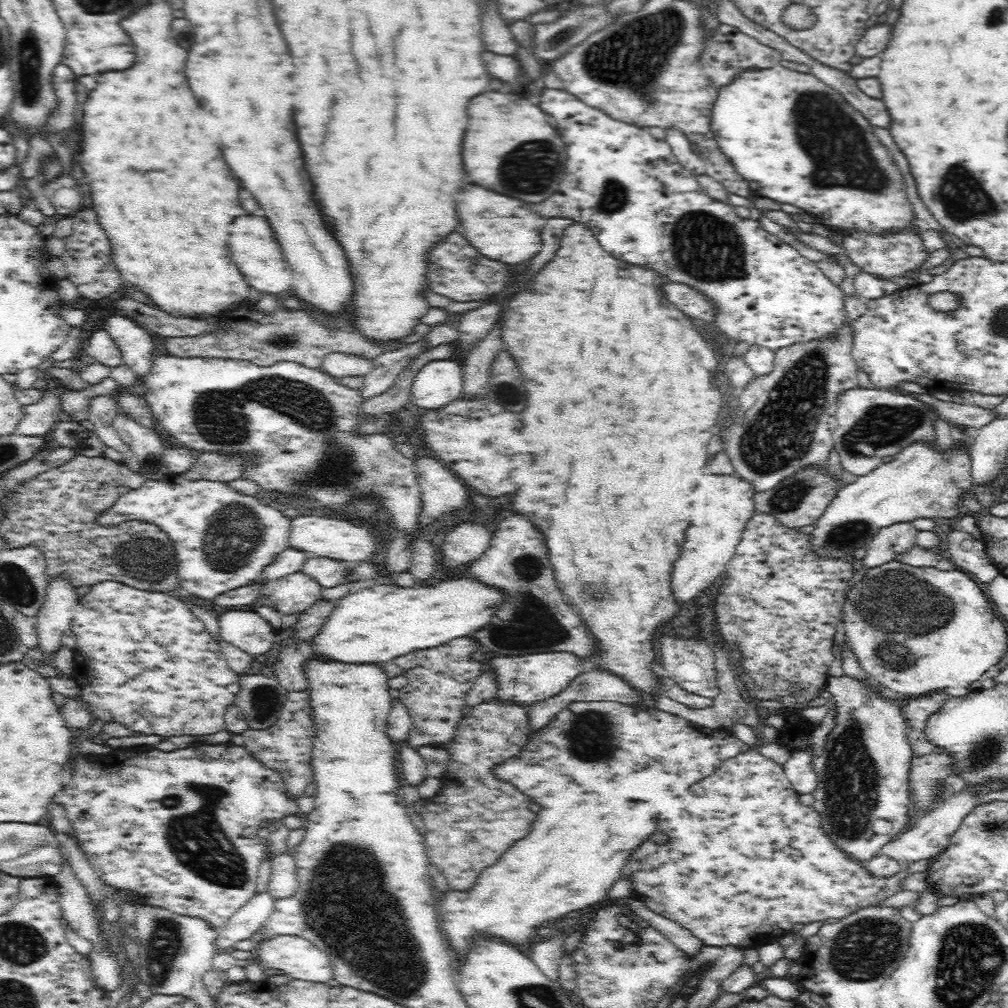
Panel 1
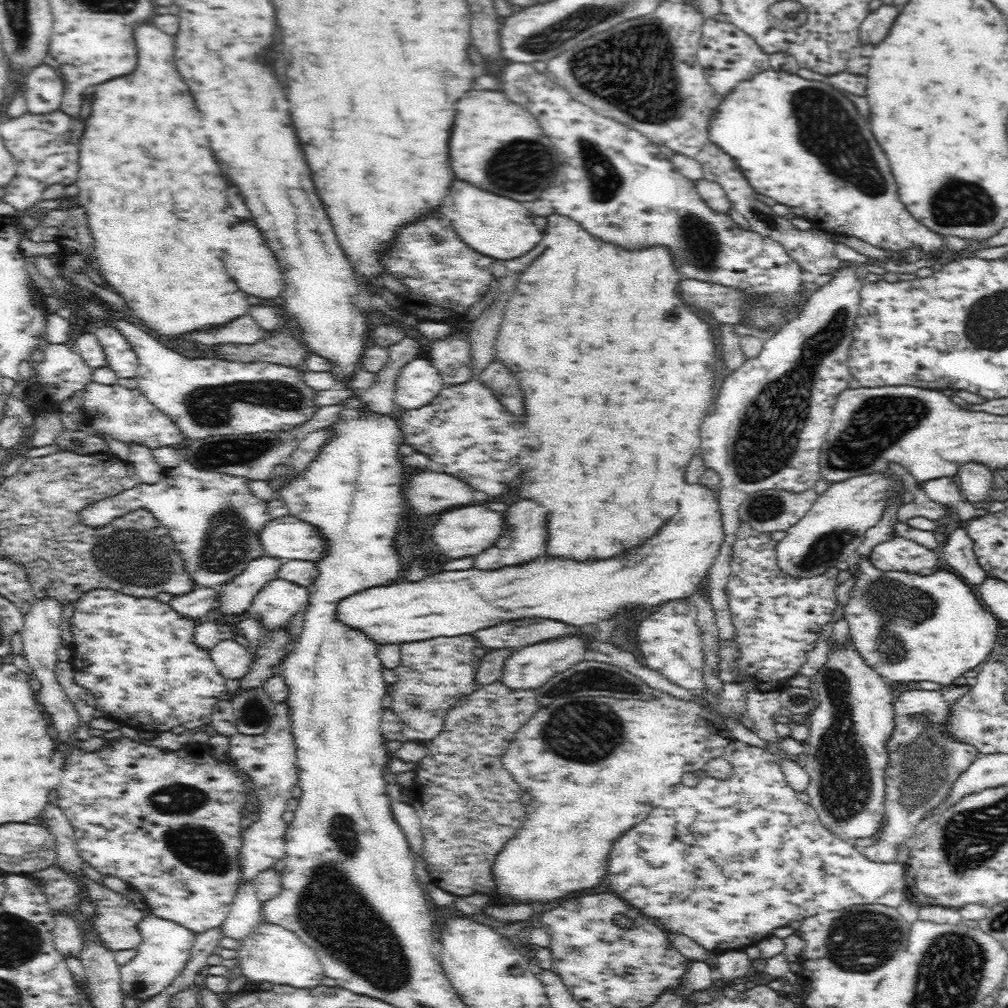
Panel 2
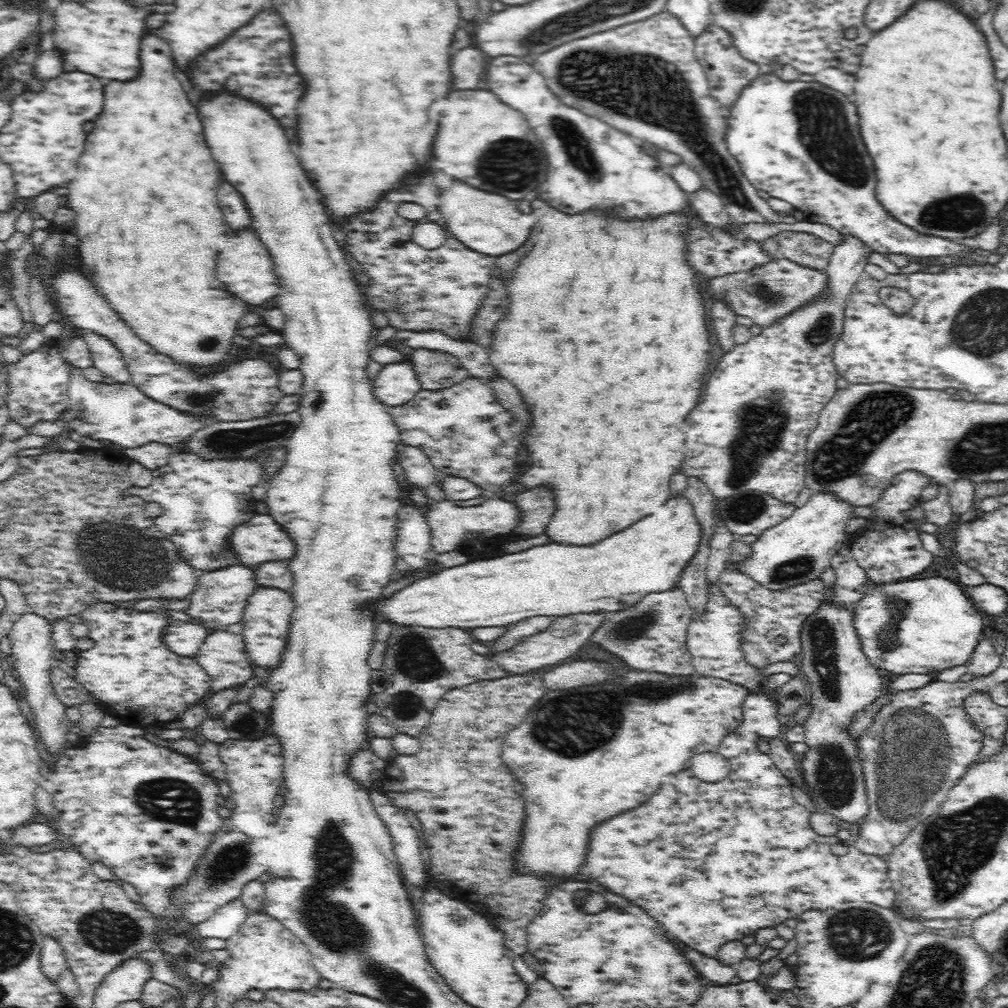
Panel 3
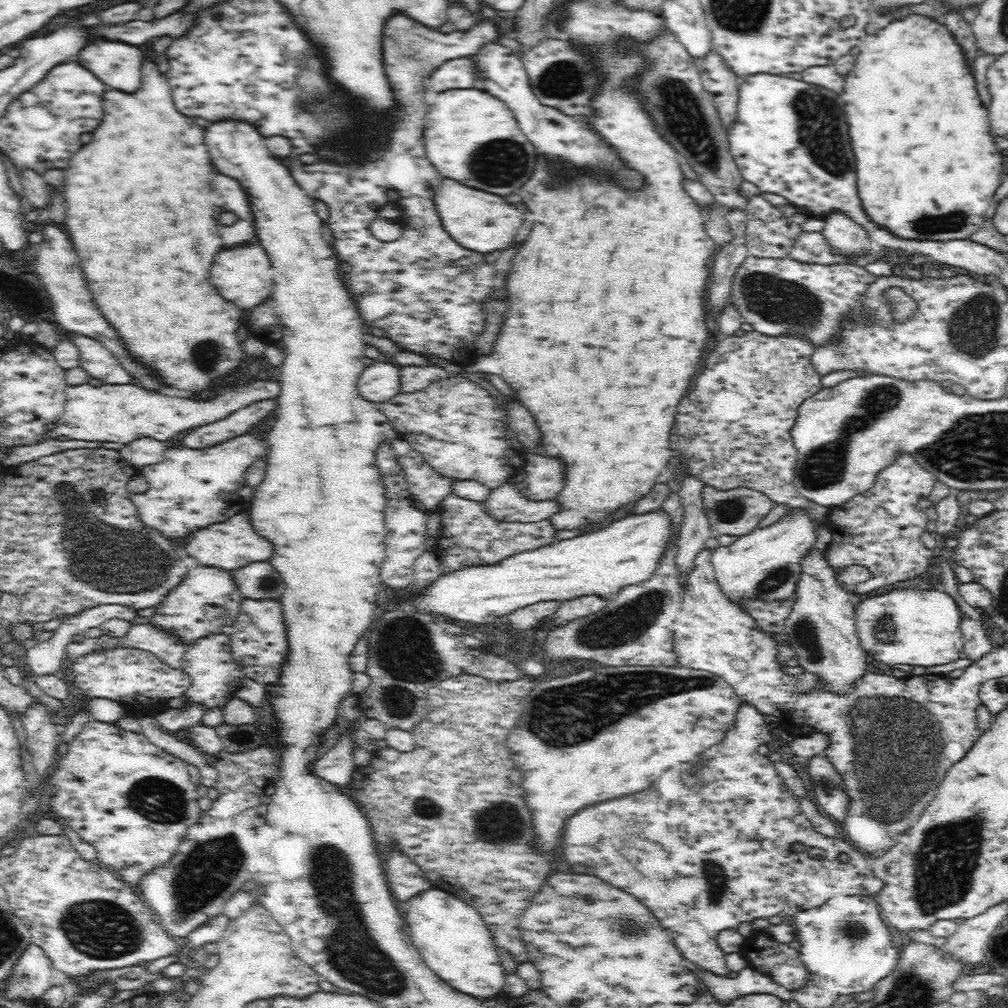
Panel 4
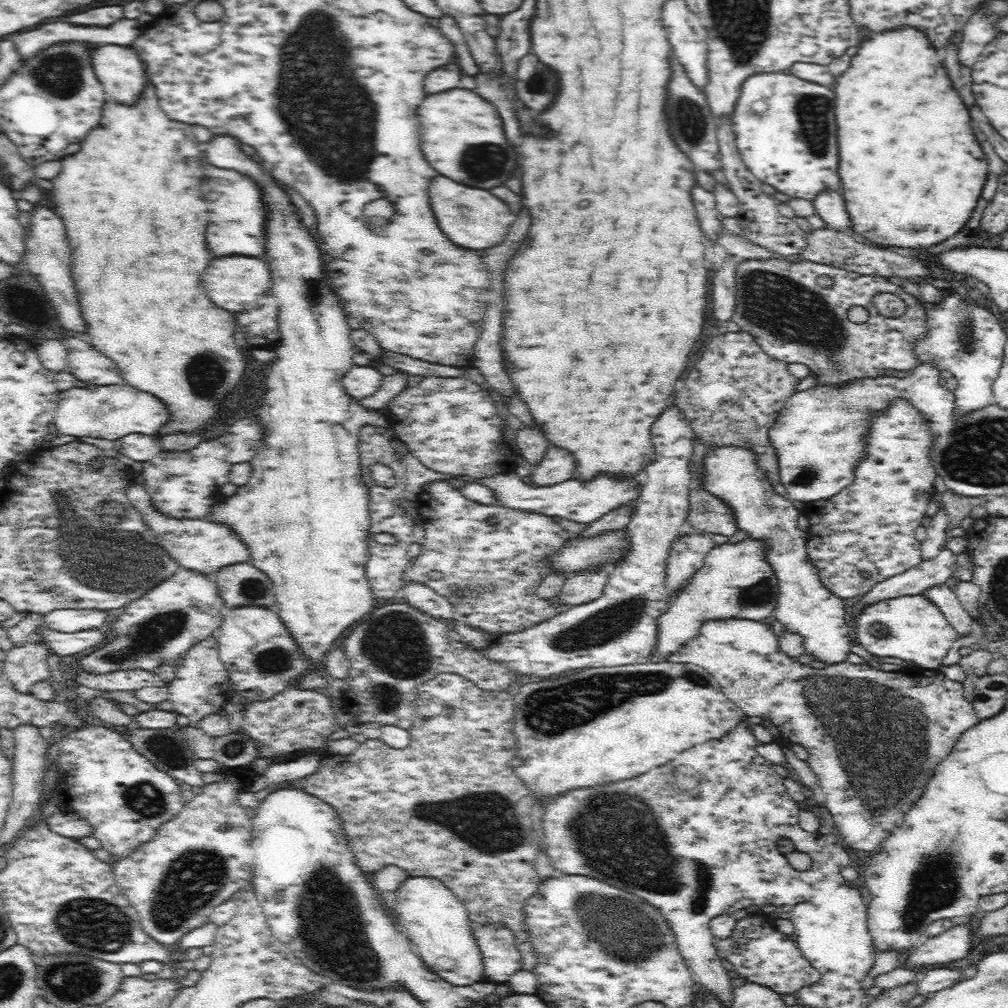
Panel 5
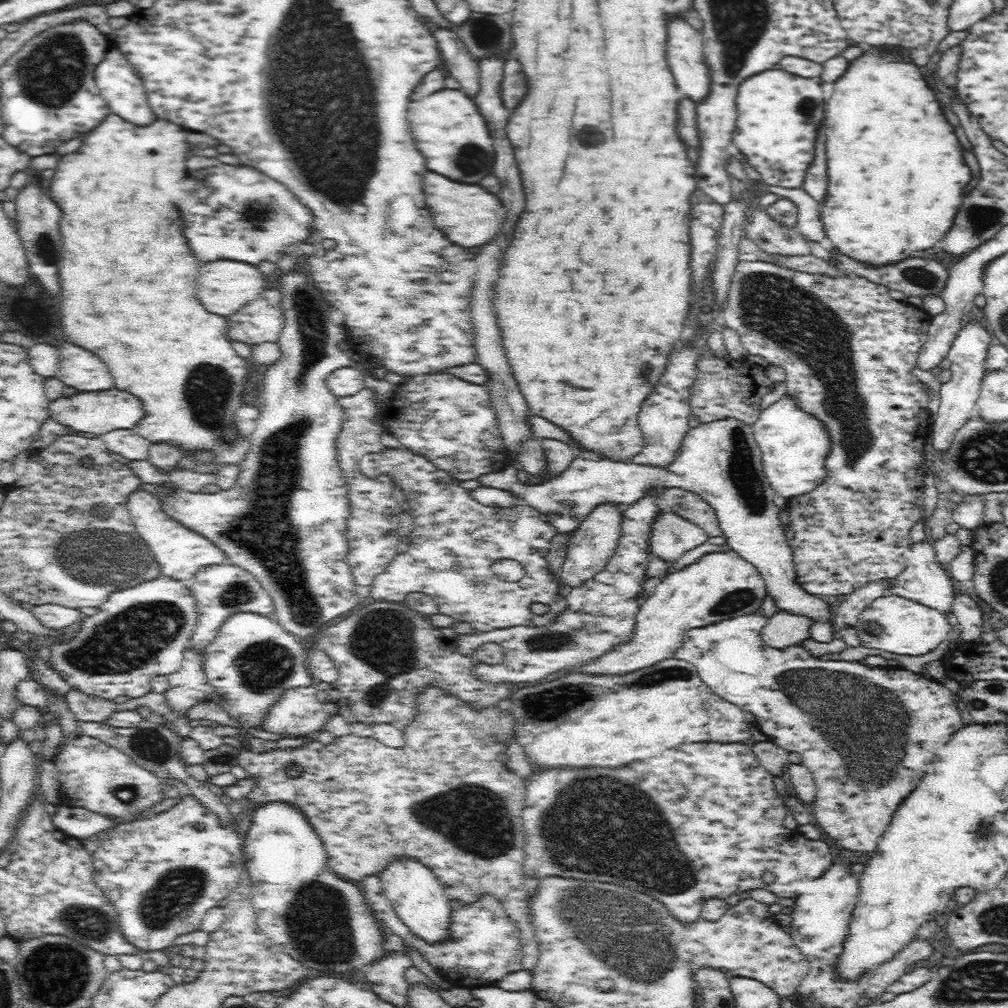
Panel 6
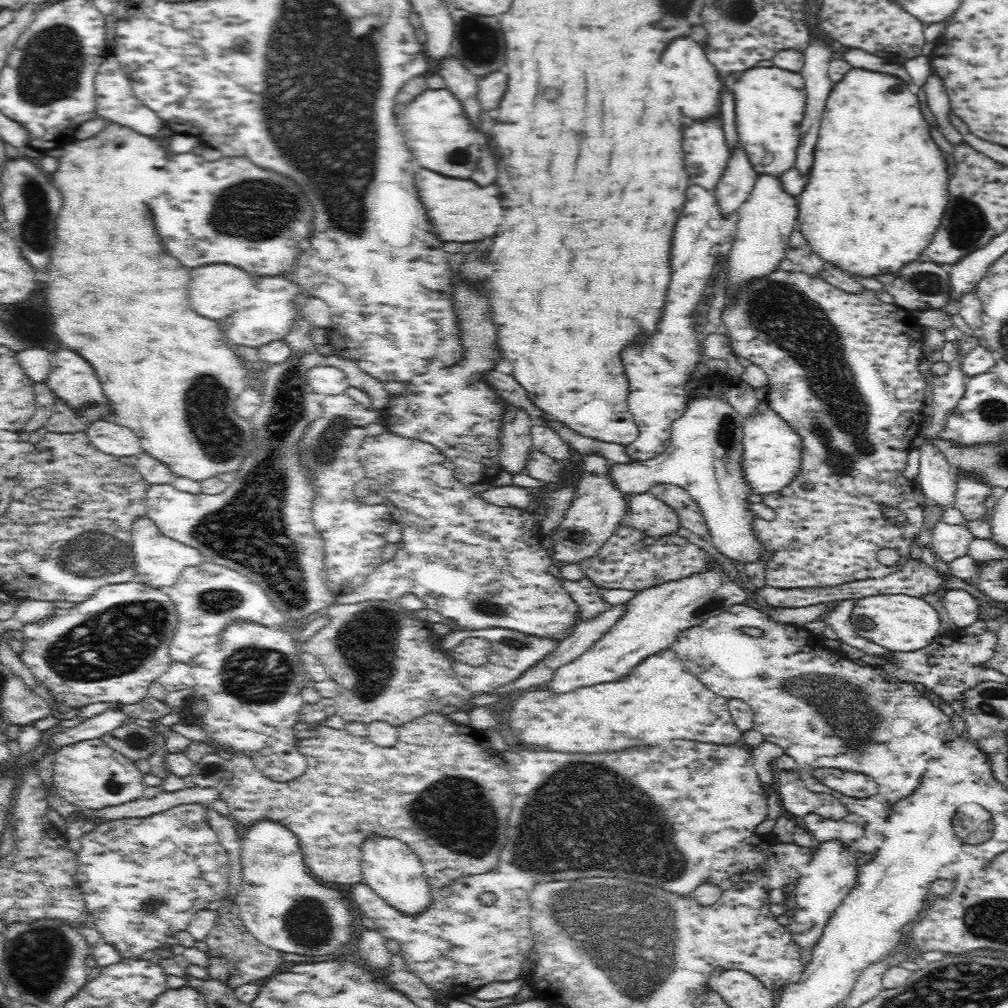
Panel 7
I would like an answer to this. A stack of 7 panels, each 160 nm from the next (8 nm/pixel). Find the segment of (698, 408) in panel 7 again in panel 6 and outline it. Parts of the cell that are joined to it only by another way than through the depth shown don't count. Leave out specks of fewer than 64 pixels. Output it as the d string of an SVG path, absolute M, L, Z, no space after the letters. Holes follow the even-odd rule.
M720 418L702 422L698 426L688 427L680 441L676 456L672 462L665 465L648 465L615 461L608 458L575 458L558 476L554 476L540 485L523 484L516 478L517 471L512 468L484 474L476 478L483 486L500 490L514 491L518 497L525 500L525 504L538 509L542 514L548 514L548 522L555 528L557 534L567 534L578 526L587 512L600 503L618 503L624 507L642 500L648 492L660 492L666 488L680 488L700 496L712 508L713 515L721 530L721 536L726 538L729 551L735 552L742 560L749 562L762 577L767 594L774 598L775 605L780 609L792 613L804 613L814 617L814 624L810 626L810 637L816 642L830 642L834 639L834 630L829 624L829 614L833 605L828 605L817 595L804 592L793 581L793 562L791 548L787 545L785 531L781 530L779 515L782 506L775 492L769 488L768 480L761 471L761 450L757 447L751 426L736 418Z

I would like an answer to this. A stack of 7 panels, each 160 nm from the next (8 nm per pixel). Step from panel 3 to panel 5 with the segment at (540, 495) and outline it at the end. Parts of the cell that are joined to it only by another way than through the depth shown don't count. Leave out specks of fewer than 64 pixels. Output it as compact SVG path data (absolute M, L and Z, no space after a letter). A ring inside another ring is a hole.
M550 446L546 456L540 464L535 466L536 470L531 472L534 485L558 484L563 480L568 480L570 476L576 476L576 458L566 450L558 446Z

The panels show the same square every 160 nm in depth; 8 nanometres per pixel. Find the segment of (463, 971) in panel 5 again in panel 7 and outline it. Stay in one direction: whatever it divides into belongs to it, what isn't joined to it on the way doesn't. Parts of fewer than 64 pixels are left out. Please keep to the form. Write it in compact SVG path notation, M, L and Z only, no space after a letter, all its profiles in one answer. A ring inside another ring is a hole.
M372 834L364 837L360 846L360 884L365 884L400 911L412 914L420 912L429 903L431 885L423 875L419 856L404 843L394 837Z

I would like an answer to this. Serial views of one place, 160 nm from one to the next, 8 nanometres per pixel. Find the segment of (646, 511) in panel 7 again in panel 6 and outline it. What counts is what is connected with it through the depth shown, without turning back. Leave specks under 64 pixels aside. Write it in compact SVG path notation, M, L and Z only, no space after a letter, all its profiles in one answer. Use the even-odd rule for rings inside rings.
M660 507L653 516L647 544L650 552L676 562L687 551L706 543L708 538L691 520Z

